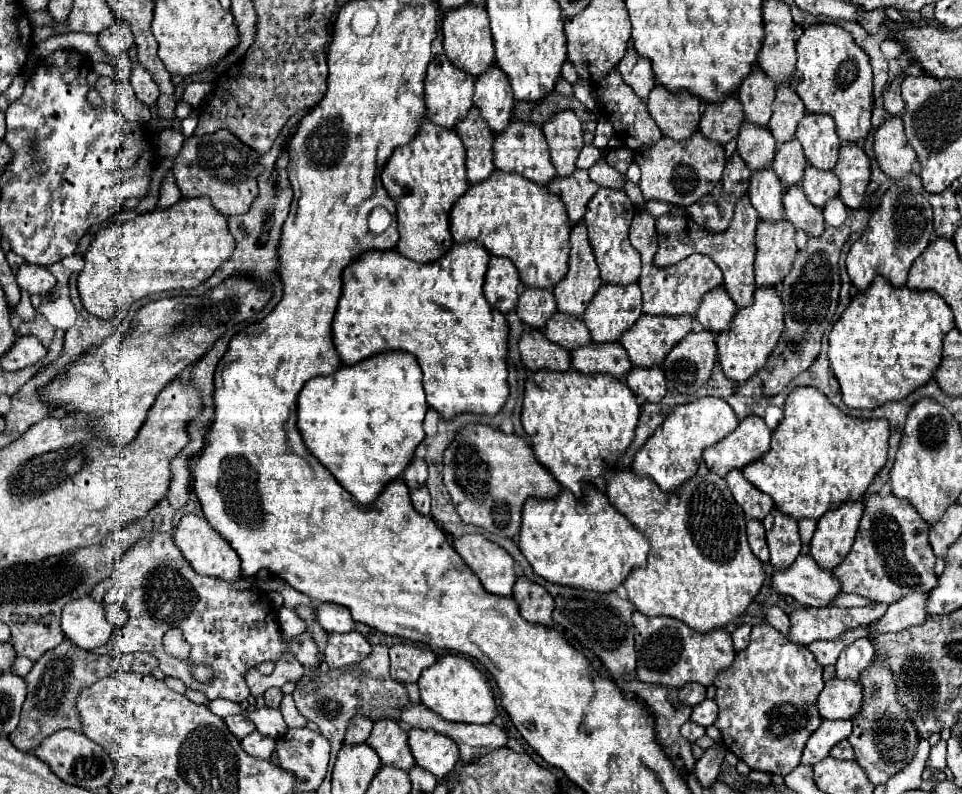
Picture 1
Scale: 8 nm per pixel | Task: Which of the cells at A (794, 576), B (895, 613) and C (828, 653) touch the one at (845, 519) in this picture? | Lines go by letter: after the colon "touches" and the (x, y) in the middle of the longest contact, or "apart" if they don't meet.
A: touches (818, 564)
B: apart
C: apart

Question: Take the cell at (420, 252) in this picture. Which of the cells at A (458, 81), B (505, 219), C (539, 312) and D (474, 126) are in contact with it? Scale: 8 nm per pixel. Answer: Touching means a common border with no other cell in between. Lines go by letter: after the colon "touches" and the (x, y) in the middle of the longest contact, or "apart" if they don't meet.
A: touches (438, 125)
B: touches (450, 211)
C: apart
D: touches (465, 155)

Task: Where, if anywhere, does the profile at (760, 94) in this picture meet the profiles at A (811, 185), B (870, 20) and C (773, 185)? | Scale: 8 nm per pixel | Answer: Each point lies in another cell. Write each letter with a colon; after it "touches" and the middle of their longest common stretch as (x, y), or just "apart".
A: apart
B: apart
C: apart

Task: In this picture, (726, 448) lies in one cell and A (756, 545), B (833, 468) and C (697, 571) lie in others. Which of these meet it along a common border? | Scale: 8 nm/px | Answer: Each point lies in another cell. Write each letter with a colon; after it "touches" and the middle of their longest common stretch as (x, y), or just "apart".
A: apart
B: touches (764, 455)
C: touches (716, 474)

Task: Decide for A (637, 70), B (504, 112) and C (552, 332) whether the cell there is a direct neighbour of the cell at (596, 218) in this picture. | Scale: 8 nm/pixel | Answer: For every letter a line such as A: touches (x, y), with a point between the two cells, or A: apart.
A: apart
B: apart
C: apart

